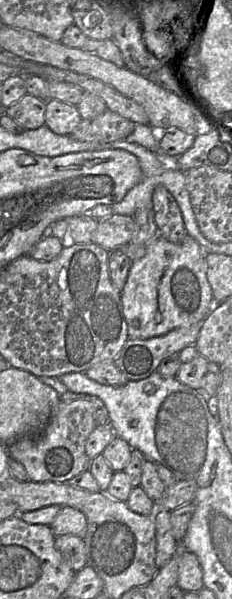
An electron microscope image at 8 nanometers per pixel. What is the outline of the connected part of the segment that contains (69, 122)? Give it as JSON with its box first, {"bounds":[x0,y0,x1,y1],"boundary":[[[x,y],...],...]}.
{"bounds":[45,99,81,135],"boundary":[[[57,99],[46,101],[45,125],[55,134],[70,135],[81,120],[77,105]]]}

